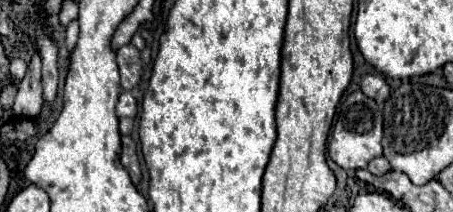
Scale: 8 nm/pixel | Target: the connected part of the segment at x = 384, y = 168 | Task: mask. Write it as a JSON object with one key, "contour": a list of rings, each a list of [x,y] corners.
{"contour":[[[376,157],[376,159],[368,165],[368,171],[370,171],[372,175],[384,175],[384,173],[390,171],[390,163],[388,163],[384,157]]]}

